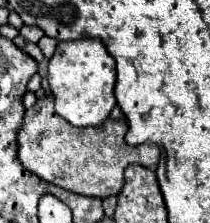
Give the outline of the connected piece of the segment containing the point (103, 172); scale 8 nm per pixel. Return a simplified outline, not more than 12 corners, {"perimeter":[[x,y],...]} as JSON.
{"perimeter":[[37,98],[17,130],[21,164],[93,198],[117,196],[129,164],[159,148],[129,146],[127,122],[75,128]]}

